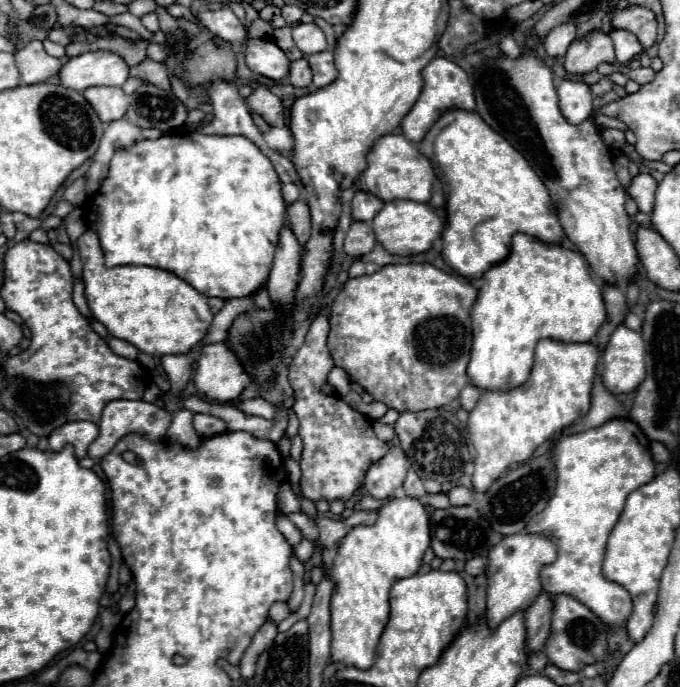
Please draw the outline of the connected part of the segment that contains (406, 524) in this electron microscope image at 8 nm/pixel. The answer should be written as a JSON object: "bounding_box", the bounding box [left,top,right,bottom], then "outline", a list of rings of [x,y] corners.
{"bounding_box":[330,497,430,669],"outline":[[[394,497],[386,501],[380,509],[376,509],[376,523],[374,525],[356,525],[340,543],[338,555],[334,559],[330,579],[334,583],[332,593],[332,659],[358,669],[368,669],[374,663],[374,651],[380,641],[380,635],[390,617],[390,601],[388,591],[390,587],[404,577],[414,575],[420,565],[424,551],[430,547],[430,517],[426,505],[418,497]]]}

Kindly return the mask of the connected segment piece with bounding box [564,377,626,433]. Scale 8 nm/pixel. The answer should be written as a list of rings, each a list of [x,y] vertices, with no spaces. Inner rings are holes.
[[[596,377],[592,387],[592,407],[588,415],[578,425],[572,425],[564,433],[582,431],[584,427],[598,427],[600,423],[606,423],[608,419],[614,419],[614,417],[626,417],[626,411],[622,409],[622,405],[616,401],[614,395],[608,395],[608,391],[604,391],[600,377]]]

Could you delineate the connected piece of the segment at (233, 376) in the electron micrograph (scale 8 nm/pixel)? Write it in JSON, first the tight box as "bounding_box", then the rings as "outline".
{"bounding_box":[194,343,248,403],"outline":[[[210,343],[202,347],[196,361],[194,387],[196,391],[214,403],[230,403],[248,385],[248,375],[244,375],[240,363],[232,359],[232,351],[224,343]]]}

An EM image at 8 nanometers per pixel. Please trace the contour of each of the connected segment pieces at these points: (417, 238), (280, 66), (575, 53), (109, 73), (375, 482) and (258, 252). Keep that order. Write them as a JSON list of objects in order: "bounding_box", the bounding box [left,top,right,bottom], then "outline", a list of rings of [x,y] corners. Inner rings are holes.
[{"bounding_box":[372,201,444,255],"outline":[[[390,201],[372,219],[378,243],[392,255],[418,255],[432,247],[432,241],[442,233],[444,221],[426,205],[416,201]]]},{"bounding_box":[246,39,290,81],"outline":[[[248,39],[246,43],[246,65],[254,73],[268,79],[282,81],[288,75],[290,61],[272,39]]]},{"bounding_box":[564,31,616,75],"outline":[[[592,31],[570,45],[564,55],[564,69],[568,75],[586,75],[604,61],[616,61],[612,39],[606,33]]]},{"bounding_box":[60,51,128,91],"outline":[[[88,51],[78,57],[72,57],[62,65],[60,85],[84,91],[88,87],[122,87],[128,79],[128,65],[122,57],[110,51]]]},{"bounding_box":[364,447,408,499],"outline":[[[390,447],[388,453],[380,461],[376,461],[366,473],[364,489],[376,499],[386,499],[396,493],[406,479],[408,459],[400,447],[396,447],[396,453],[390,453],[392,449],[394,447]]]},{"bounding_box":[86,131,284,301],"outline":[[[190,131],[116,149],[108,177],[88,201],[86,221],[100,237],[106,267],[148,265],[166,269],[190,283],[200,295],[226,301],[252,295],[268,279],[276,239],[284,223],[284,207],[280,179],[268,157],[252,141]]]}]

